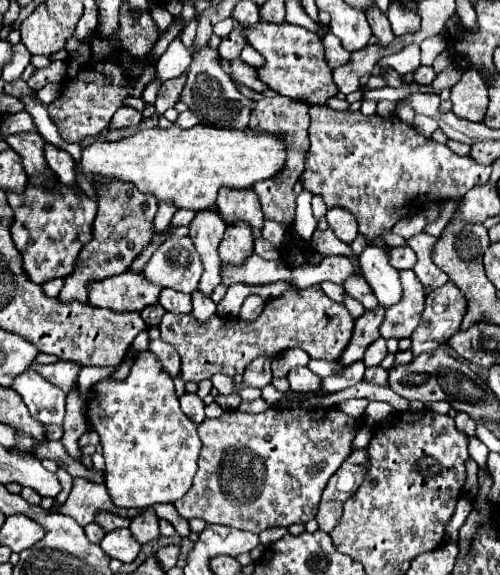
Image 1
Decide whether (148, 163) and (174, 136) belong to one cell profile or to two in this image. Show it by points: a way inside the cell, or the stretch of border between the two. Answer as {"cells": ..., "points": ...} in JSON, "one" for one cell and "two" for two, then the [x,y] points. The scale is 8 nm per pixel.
{"cells":"one","points":[[161,150]]}

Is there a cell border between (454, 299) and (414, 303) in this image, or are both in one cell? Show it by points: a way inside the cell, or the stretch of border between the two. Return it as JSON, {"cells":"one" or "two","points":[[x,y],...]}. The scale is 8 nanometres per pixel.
{"cells":"two","points":[[411,338],[413,336],[413,333],[417,331],[417,327],[421,324],[422,312],[425,308],[425,301],[428,292]]}

